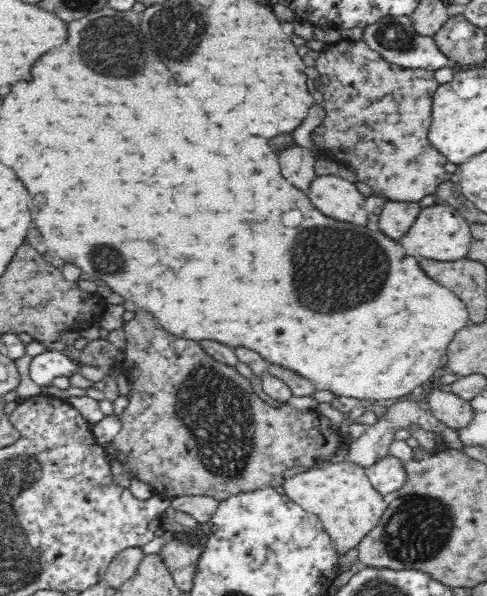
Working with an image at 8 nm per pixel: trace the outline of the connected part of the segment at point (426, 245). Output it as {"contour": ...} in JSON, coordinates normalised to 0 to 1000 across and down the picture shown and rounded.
{"contour":[[[926,342],[887,344],[864,351],[848,379],[817,403],[840,430],[897,440],[930,440],[959,430],[967,409],[965,372]]]}

